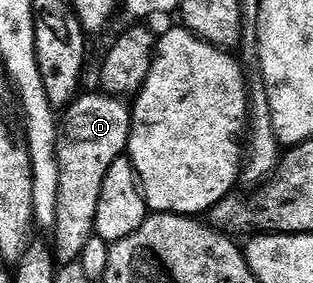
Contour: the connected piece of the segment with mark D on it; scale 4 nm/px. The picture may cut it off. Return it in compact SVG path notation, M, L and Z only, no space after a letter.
M103 91L77 96L67 106L68 118L62 121L60 140L61 191L59 217L56 223L56 249L61 262L79 262L87 241L94 236L96 212L102 187L110 167L119 157L125 156L132 137L132 117L120 117L120 102L104 105L109 94Z

